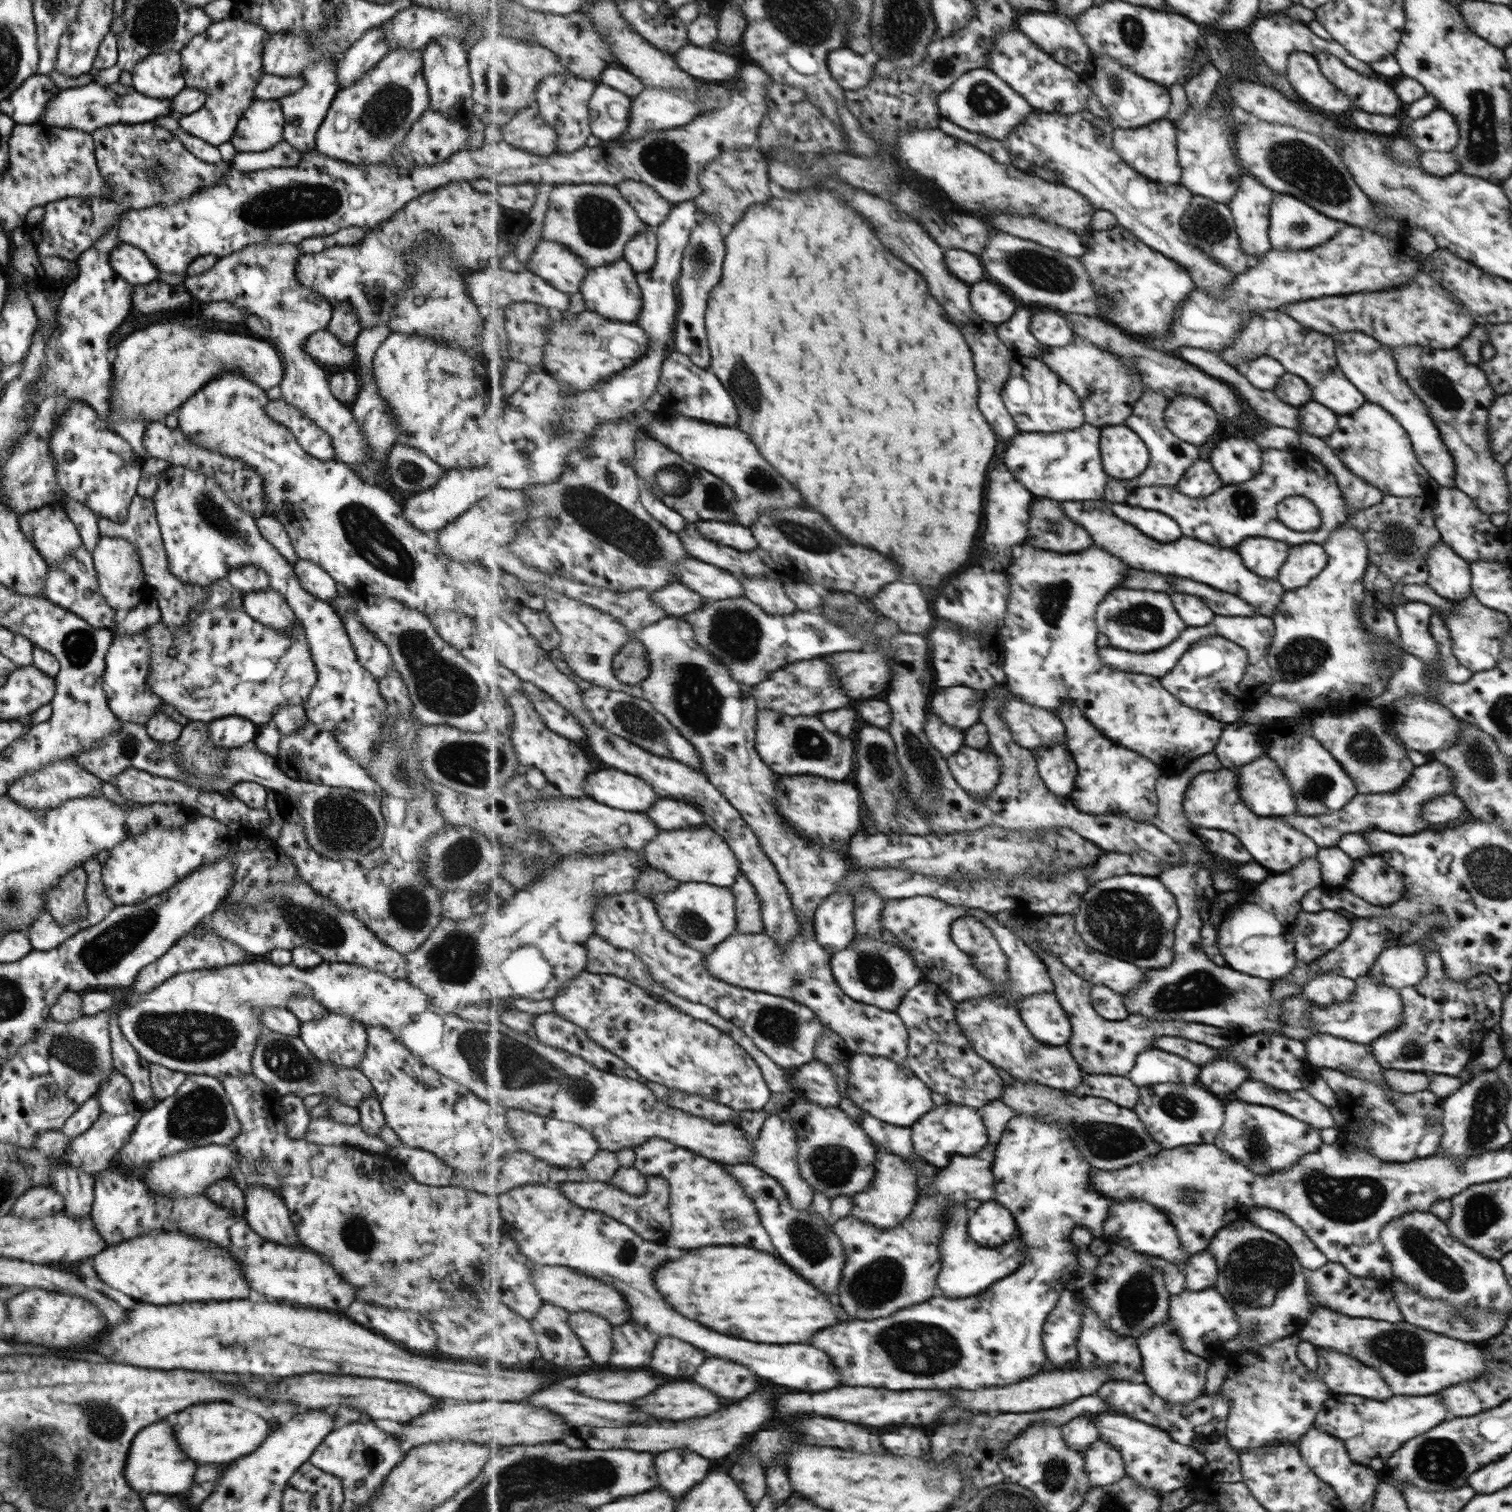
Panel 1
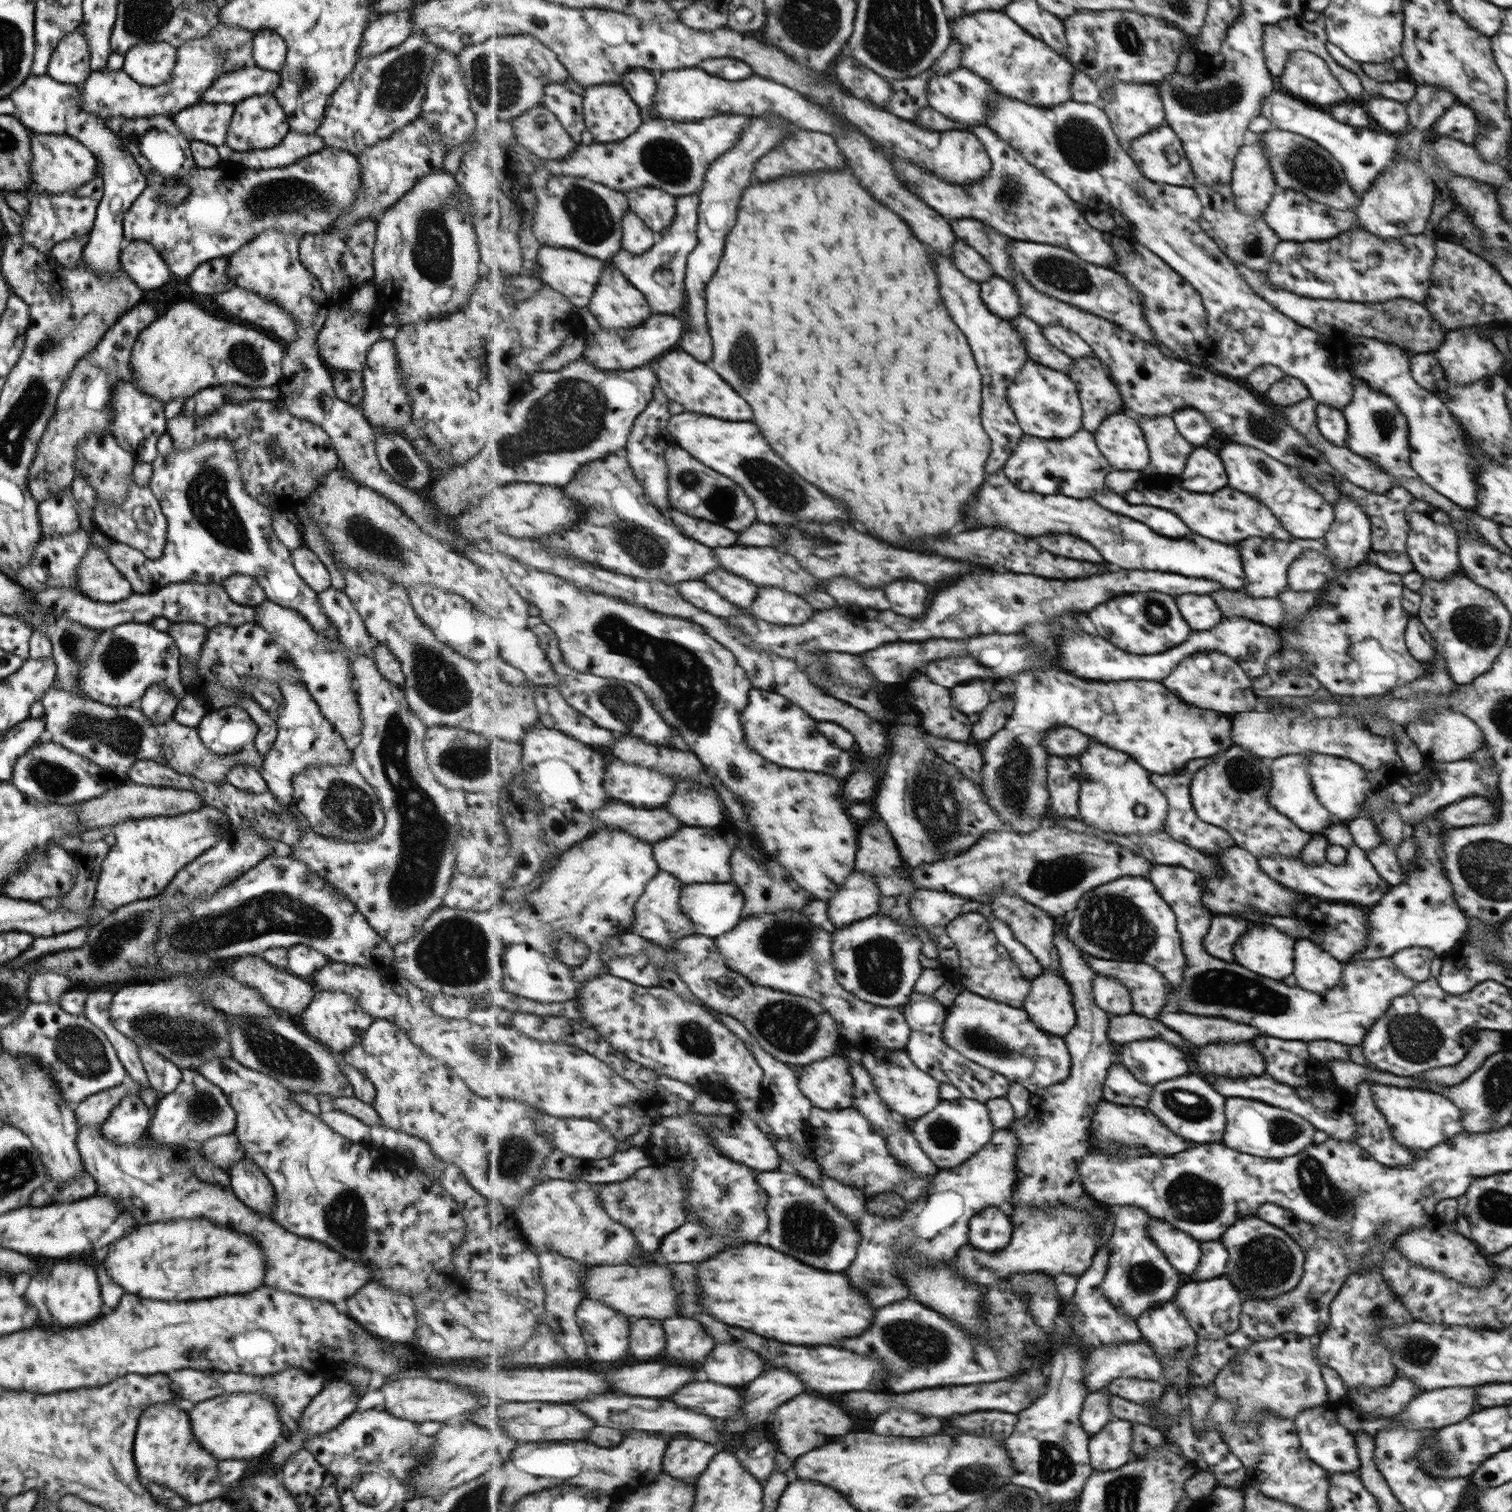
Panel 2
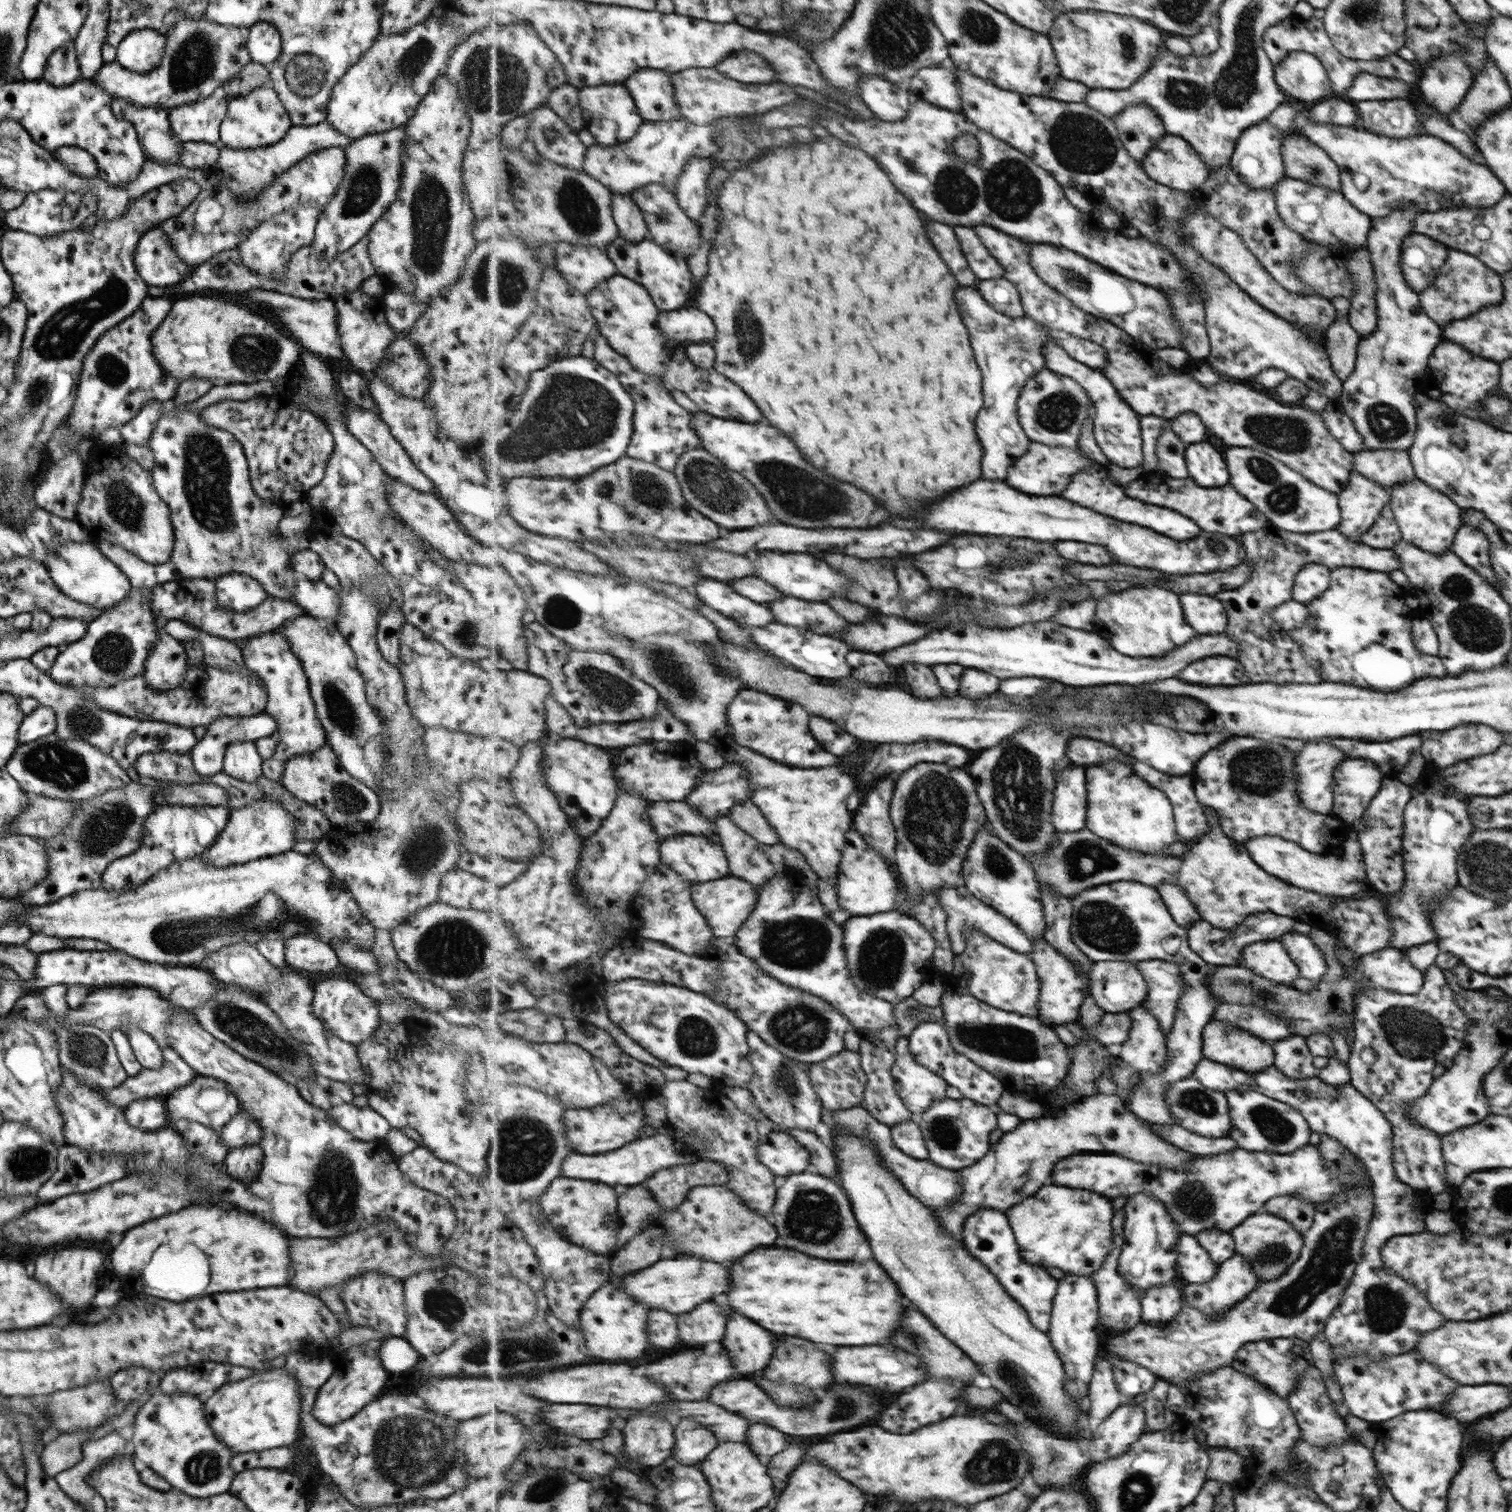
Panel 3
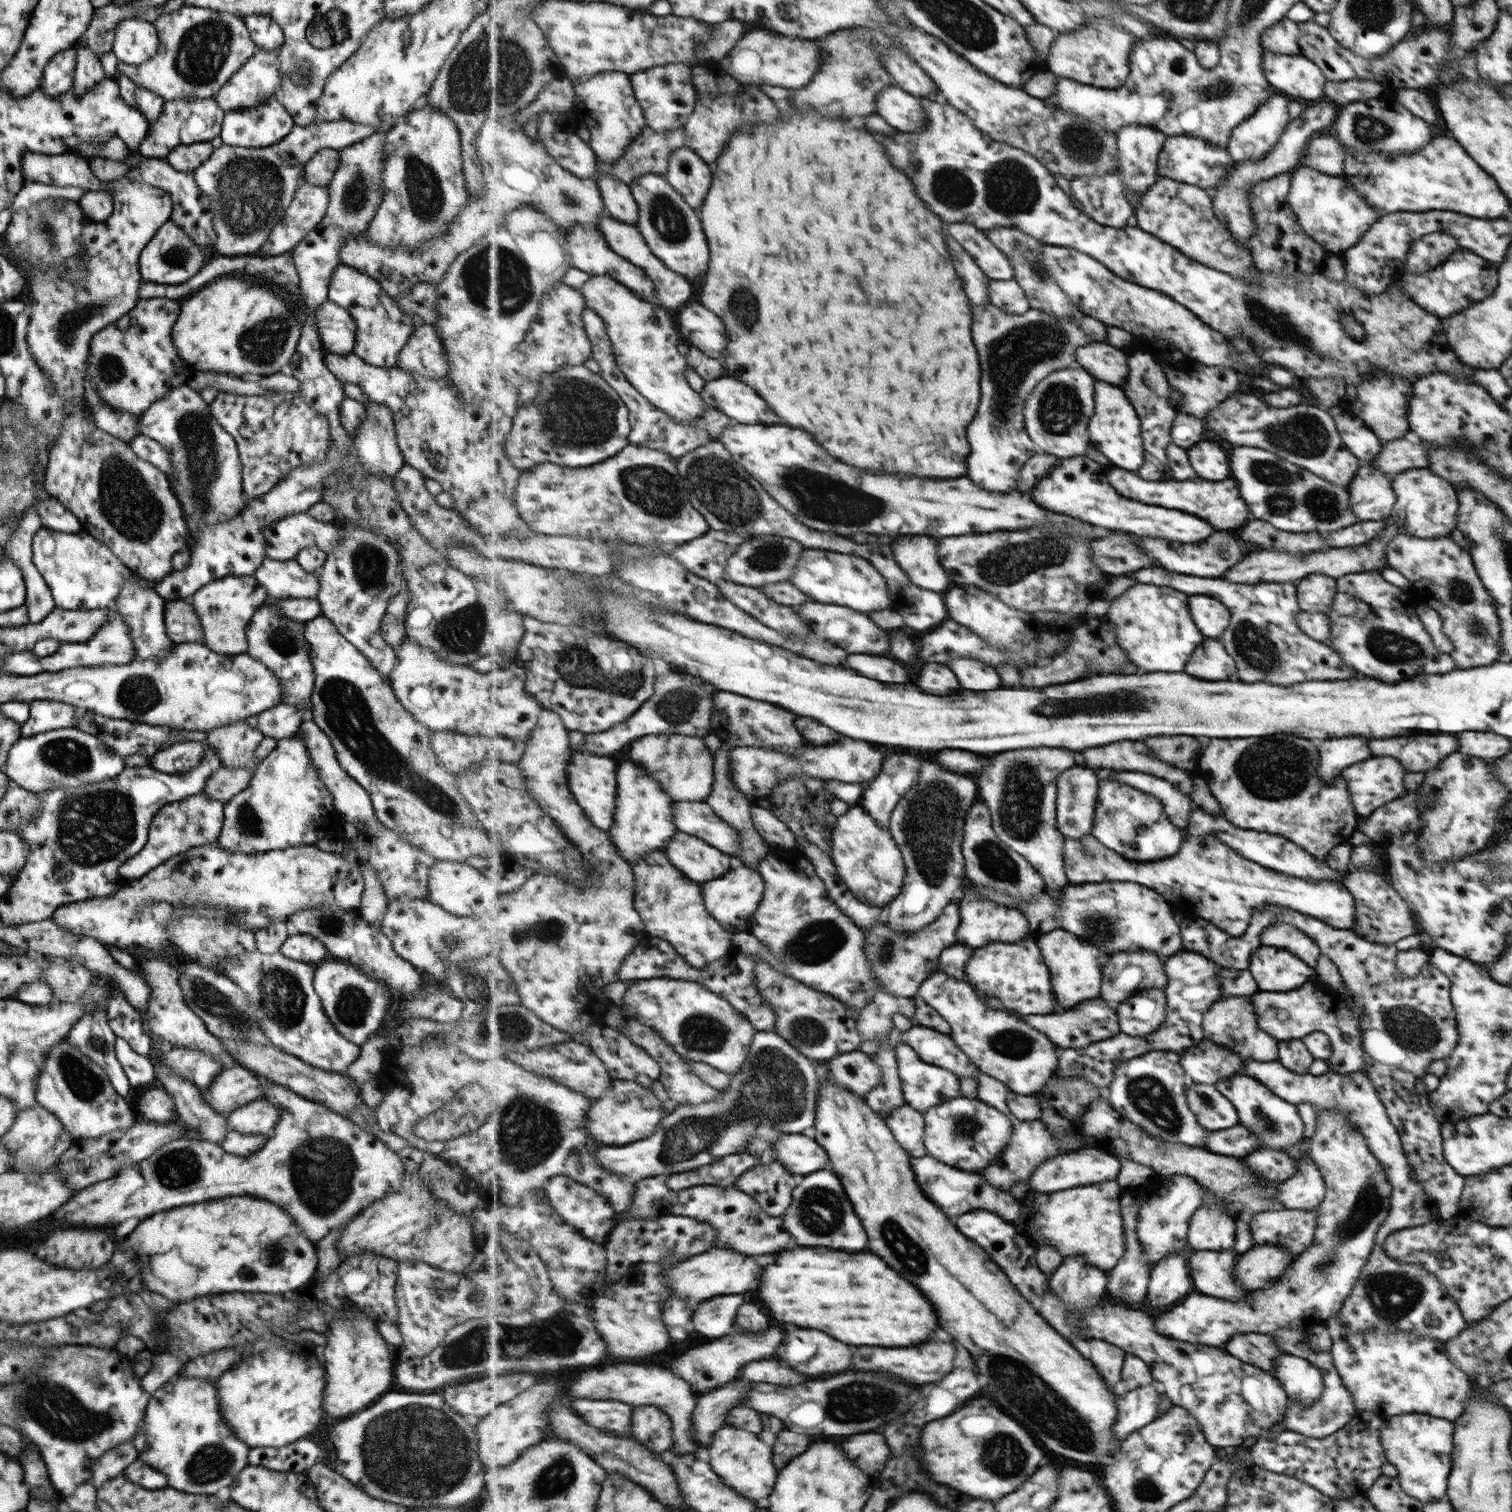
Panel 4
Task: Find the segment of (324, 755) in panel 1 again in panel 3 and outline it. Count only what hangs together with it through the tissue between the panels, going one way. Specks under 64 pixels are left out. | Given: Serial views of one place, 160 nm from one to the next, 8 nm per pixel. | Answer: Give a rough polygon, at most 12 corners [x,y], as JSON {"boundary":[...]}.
{"boundary":[[278,627],[239,652],[276,722],[262,776],[325,746],[303,669]]}

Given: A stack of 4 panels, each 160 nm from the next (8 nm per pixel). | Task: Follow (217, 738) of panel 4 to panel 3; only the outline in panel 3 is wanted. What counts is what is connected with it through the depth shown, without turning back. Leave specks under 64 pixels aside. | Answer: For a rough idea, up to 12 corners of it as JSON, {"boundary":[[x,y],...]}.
{"boundary":[[254,741],[225,749],[221,771],[253,784],[262,776]]}

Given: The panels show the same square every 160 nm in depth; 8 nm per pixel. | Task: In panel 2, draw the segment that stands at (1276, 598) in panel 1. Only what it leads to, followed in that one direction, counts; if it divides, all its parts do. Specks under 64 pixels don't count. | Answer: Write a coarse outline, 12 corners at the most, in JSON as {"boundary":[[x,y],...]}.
{"boundary":[[1001,471],[969,528],[1075,534],[1129,570],[1244,588],[1233,546],[1171,540],[1097,504],[1023,492]]}

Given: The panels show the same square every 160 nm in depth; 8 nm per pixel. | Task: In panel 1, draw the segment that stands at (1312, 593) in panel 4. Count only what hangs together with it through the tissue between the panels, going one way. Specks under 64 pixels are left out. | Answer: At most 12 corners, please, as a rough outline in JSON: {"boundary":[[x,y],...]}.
{"boundary":[[1321,545],[1289,546],[1277,582],[1290,591],[1327,564]]}

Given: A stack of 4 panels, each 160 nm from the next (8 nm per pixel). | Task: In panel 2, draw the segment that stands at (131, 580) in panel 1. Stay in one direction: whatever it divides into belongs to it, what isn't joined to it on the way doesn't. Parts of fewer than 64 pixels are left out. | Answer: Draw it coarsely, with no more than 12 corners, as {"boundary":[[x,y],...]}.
{"boundary":[[93,530],[76,587],[95,602],[129,598],[129,582],[107,556],[111,542]]}

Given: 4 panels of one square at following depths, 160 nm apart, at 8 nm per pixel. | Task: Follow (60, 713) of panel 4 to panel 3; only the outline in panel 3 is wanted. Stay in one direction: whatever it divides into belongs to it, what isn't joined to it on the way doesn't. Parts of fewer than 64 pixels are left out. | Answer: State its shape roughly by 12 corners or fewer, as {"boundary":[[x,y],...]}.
{"boundary":[[39,705],[22,718],[17,742],[54,732],[53,711]]}

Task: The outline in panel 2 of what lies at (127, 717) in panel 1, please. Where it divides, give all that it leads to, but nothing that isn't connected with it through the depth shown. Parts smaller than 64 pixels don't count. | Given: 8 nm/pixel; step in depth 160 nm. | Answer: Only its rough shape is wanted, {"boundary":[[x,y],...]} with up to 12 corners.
{"boundary":[[150,623],[99,630],[75,684],[136,706],[164,683],[178,700],[178,648]]}

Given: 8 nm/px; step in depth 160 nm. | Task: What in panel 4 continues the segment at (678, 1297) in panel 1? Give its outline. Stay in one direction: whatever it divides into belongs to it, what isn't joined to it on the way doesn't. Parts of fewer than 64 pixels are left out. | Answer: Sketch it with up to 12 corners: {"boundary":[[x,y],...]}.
{"boundary":[[779,1252],[757,1300],[855,1346],[921,1344],[933,1304],[875,1254]]}

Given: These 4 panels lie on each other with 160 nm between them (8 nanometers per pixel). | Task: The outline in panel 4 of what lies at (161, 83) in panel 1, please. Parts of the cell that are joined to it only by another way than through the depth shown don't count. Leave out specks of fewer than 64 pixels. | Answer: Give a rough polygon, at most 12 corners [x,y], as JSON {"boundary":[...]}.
{"boundary":[[126,18],[116,25],[111,53],[137,67],[158,47],[153,23]]}

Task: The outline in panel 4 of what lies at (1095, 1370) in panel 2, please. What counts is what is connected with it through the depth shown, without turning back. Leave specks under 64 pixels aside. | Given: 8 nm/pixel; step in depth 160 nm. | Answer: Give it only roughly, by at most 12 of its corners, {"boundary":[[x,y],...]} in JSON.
{"boundary":[[1316,1117],[1324,1196],[1312,1242],[1272,1285],[1197,1292],[1157,1334],[1225,1349],[1234,1334],[1324,1324],[1343,1307],[1389,1210],[1360,1130]]}

